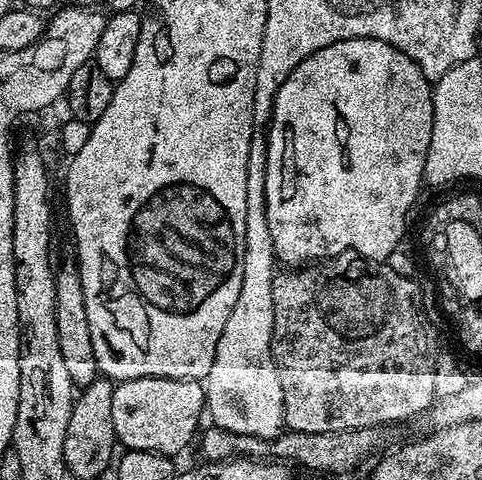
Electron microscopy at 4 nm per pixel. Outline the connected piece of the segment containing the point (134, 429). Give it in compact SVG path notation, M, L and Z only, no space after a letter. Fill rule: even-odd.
M128 378L119 381L112 392L112 428L115 439L121 445L123 442L126 450L147 450L178 456L193 438L195 441L200 430L198 421L204 418L206 409L206 388L201 381L192 378Z

